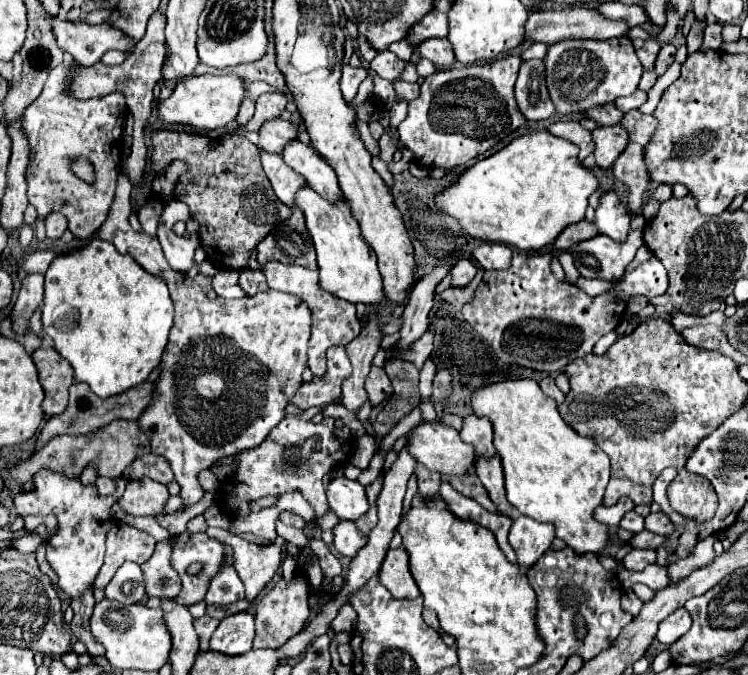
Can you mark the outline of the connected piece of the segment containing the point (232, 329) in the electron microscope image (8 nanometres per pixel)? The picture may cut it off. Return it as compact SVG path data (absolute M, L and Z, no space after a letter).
M120 172L112 210L108 220L96 232L96 238L112 242L120 254L130 254L146 272L162 276L170 290L176 308L174 326L162 356L162 374L154 392L156 398L148 410L144 410L138 422L152 442L152 452L164 456L170 462L176 482L182 484L180 496L184 498L184 504L190 506L204 496L204 490L198 484L200 470L210 468L218 458L234 456L240 450L260 446L268 432L286 416L284 408L302 386L302 372L308 366L306 348L310 340L310 310L300 298L278 290L266 290L254 296L244 296L240 300L226 300L220 296L210 300L188 274L176 272L168 266L160 242L154 236L132 230L128 222L132 212L130 192L132 184L128 176Z

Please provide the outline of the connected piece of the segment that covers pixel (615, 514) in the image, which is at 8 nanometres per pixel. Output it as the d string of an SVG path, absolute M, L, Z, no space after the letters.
M622 496L616 506L598 506L596 512L594 512L594 518L596 518L598 522L608 524L608 526L618 526L618 522L622 520L622 516L624 516L626 512L630 512L630 510L634 510L632 500L628 500L626 496Z

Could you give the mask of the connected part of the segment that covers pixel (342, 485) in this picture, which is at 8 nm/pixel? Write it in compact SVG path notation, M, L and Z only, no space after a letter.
M334 478L328 484L326 490L328 496L328 504L332 508L332 512L340 518L340 520L358 520L368 512L368 500L364 494L364 486L356 480L348 480L348 478Z

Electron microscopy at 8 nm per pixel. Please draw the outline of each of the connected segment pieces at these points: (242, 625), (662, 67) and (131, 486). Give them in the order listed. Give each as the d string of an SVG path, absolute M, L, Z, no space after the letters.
M238 612L226 616L210 638L210 650L226 656L240 656L252 648L254 640L254 616L250 612Z
M672 44L662 46L662 50L660 50L658 58L656 58L656 66L654 66L654 72L656 72L658 76L662 76L662 74L666 72L666 68L674 62L674 54L676 54L676 48L674 48Z
M140 478L128 482L126 492L118 500L118 504L122 506L122 510L126 510L132 516L156 516L164 512L168 498L170 494L164 484Z

